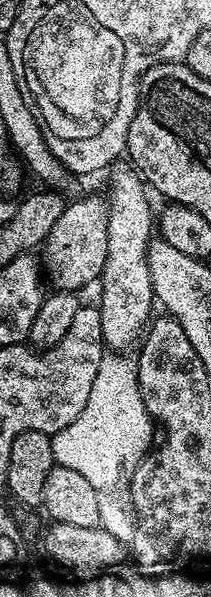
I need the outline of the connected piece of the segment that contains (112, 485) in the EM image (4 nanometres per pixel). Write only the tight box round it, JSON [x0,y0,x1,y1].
[52,354,155,545]

